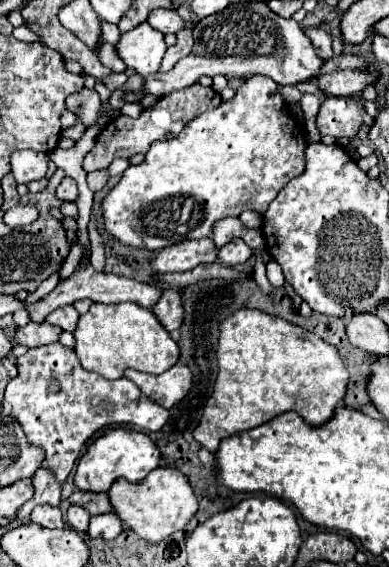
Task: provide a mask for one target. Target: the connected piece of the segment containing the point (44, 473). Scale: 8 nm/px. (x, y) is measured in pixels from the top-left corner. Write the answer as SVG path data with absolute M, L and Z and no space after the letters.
M39 467L33 475L33 487L35 487L35 497L31 501L27 501L21 509L17 519L29 521L29 515L33 511L35 505L41 503L49 503L49 505L59 505L59 495L61 495L61 485L55 479L55 475L51 475L51 471L47 471L47 467Z

